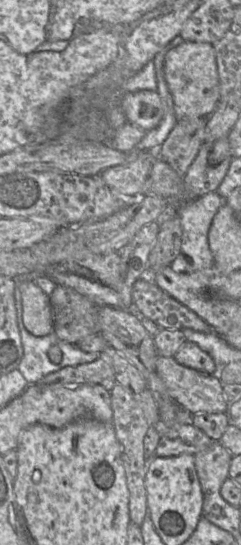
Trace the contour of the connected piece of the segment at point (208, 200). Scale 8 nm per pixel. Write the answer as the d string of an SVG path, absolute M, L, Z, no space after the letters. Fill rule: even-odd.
M209 192L179 204L182 228L181 249L170 267L178 273L192 273L214 266L208 233L215 214L225 203L217 192Z

